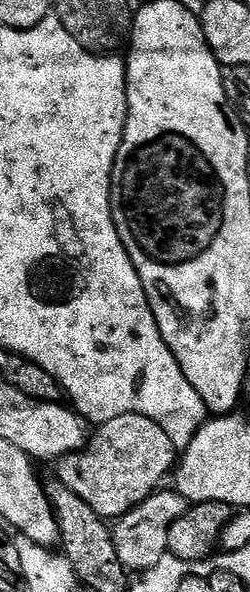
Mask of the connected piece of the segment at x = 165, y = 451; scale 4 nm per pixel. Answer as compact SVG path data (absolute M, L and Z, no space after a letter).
M125 414L107 418L96 432L94 429L93 435L84 447L77 452L70 452L68 456L58 461L57 479L65 486L69 486L69 490L73 490L73 494L77 494L81 502L87 502L89 506L93 506L93 510L97 510L97 514L104 520L115 522L127 512L134 510L143 500L150 498L163 484L162 480L166 476L168 479L169 473L176 464L177 450L169 434L165 434L165 430L161 430L157 422L141 414Z

